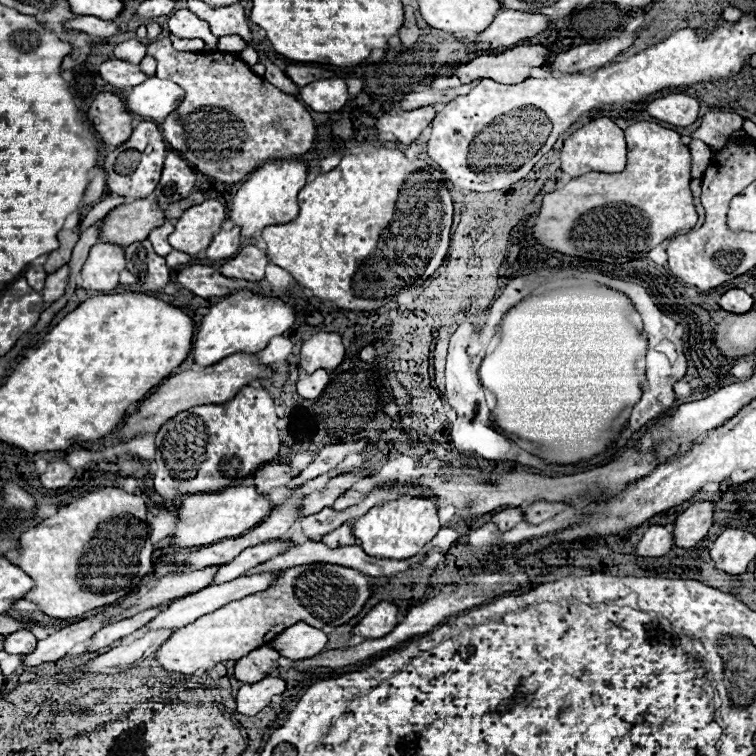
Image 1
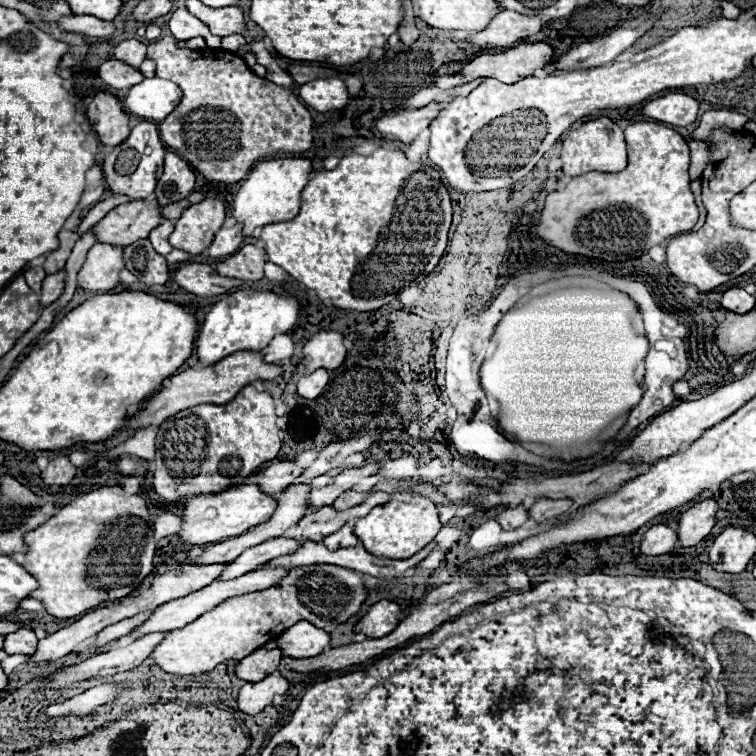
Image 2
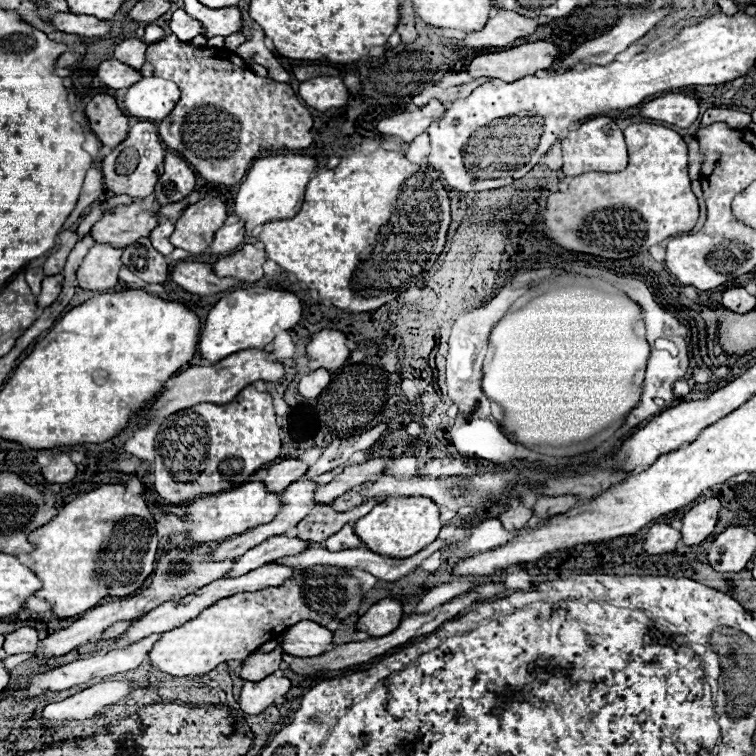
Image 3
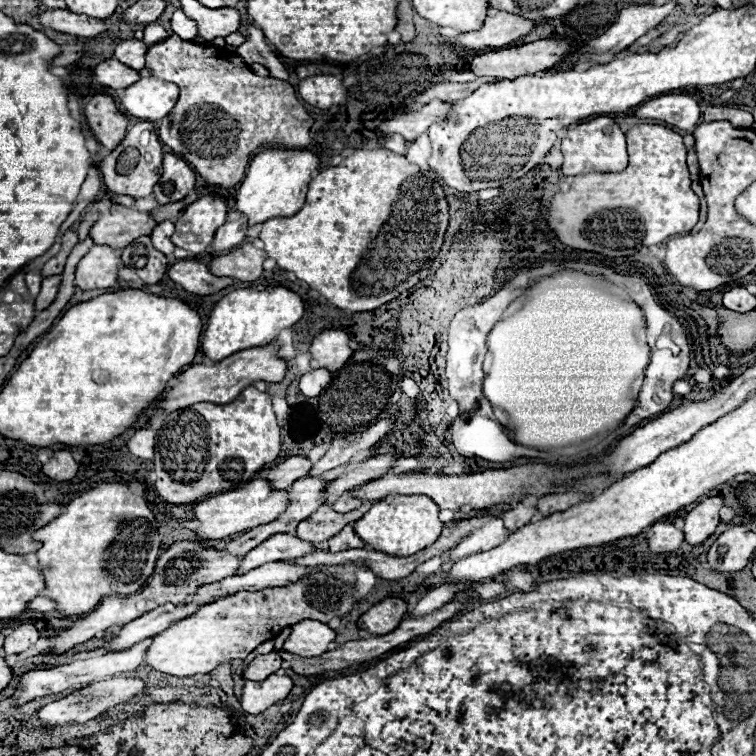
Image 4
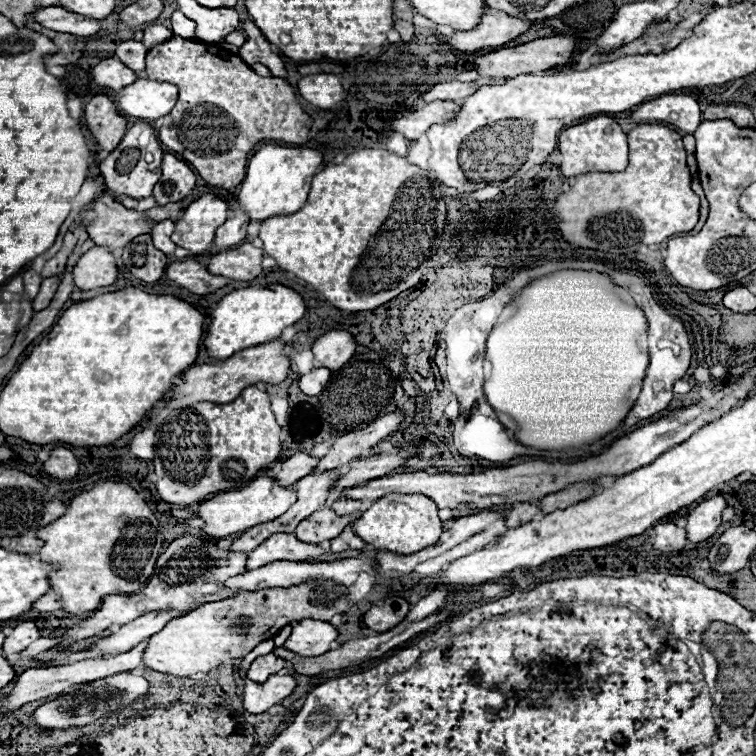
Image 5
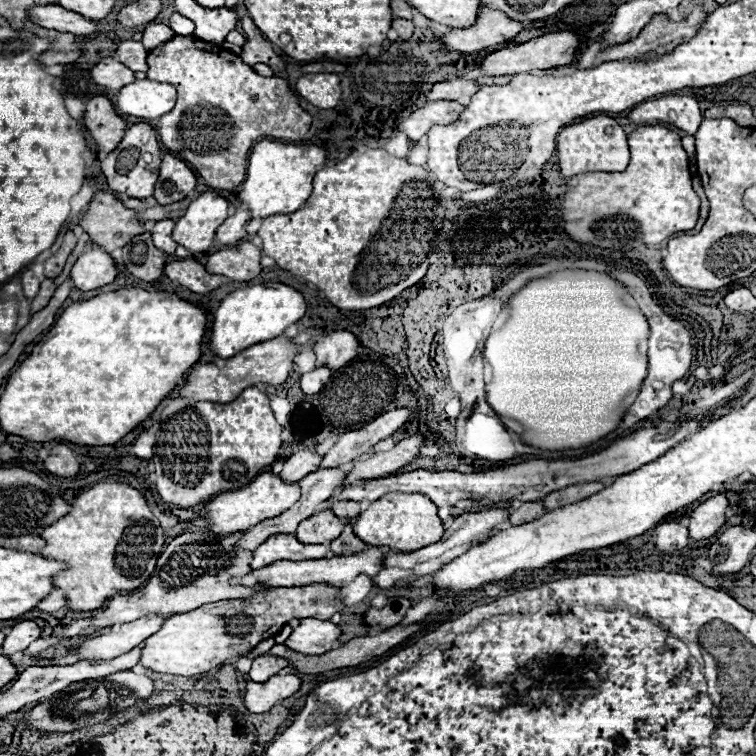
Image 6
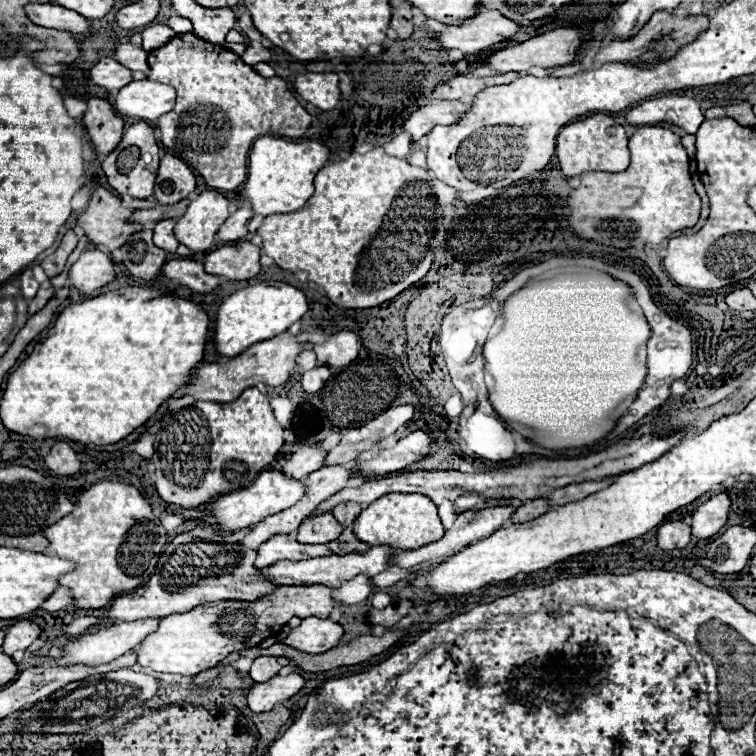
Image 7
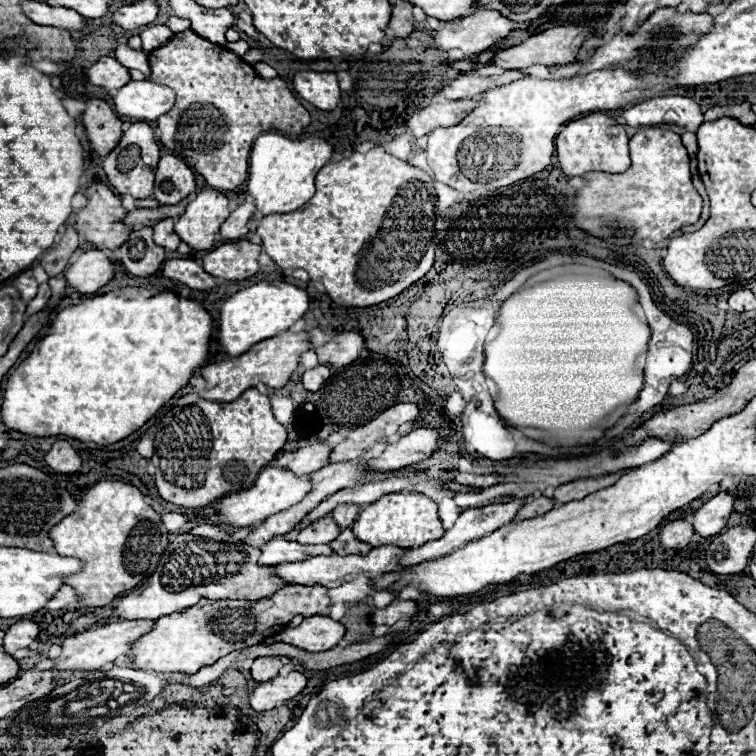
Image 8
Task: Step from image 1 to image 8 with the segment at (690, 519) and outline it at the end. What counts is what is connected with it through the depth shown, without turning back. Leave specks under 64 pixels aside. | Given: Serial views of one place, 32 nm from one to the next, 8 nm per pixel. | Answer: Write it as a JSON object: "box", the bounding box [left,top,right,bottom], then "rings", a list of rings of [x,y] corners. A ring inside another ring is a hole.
{"box":[694,492,734,538],"rings":[[[728,492],[716,494],[702,508],[694,512],[694,532],[708,538],[718,534],[726,524],[734,510],[734,498]]]}

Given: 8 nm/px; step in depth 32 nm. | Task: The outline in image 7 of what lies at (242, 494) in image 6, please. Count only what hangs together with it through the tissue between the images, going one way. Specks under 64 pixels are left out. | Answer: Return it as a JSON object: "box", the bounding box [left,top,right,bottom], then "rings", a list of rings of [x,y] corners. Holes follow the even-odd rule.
{"box":[210,470,306,532],"rings":[[[264,470],[258,474],[258,478],[254,480],[252,486],[238,490],[238,492],[230,492],[226,496],[220,496],[218,500],[214,500],[210,504],[212,516],[216,518],[216,528],[226,532],[226,530],[242,530],[242,528],[250,528],[258,522],[262,522],[264,518],[278,514],[286,508],[290,508],[292,504],[296,504],[306,492],[306,484],[304,480],[296,480],[286,476],[280,470]]]}

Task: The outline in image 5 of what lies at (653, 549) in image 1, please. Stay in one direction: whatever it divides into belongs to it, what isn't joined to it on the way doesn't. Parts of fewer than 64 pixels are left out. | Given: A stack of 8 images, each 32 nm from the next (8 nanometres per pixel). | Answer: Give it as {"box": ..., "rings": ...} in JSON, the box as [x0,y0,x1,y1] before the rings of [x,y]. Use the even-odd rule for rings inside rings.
{"box":[652,522,686,552],"rings":[[[672,522],[656,524],[652,528],[652,546],[660,552],[674,552],[684,548],[686,544],[686,528],[680,528]]]}

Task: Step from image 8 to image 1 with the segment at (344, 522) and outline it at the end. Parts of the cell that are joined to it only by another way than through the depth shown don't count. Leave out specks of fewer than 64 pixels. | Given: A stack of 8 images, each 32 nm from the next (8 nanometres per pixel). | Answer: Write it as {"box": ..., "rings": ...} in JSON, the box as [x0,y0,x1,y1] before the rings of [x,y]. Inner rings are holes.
{"box":[332,490,366,510],"rings":[[[348,490],[348,492],[344,492],[334,504],[332,504],[332,508],[334,510],[344,510],[344,508],[350,508],[350,506],[354,506],[354,504],[358,504],[360,500],[364,500],[364,496],[366,494],[362,494],[362,492],[354,492],[354,490]]]}

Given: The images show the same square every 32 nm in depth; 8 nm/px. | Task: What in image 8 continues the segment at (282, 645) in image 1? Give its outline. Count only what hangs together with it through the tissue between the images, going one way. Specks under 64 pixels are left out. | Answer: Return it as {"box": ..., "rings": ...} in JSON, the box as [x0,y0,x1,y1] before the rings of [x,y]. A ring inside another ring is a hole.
{"box":[274,616,346,652],"rings":[[[310,616],[296,628],[286,628],[274,636],[274,640],[298,646],[308,652],[324,652],[328,648],[338,646],[346,628],[340,622],[324,622],[330,616]]]}

